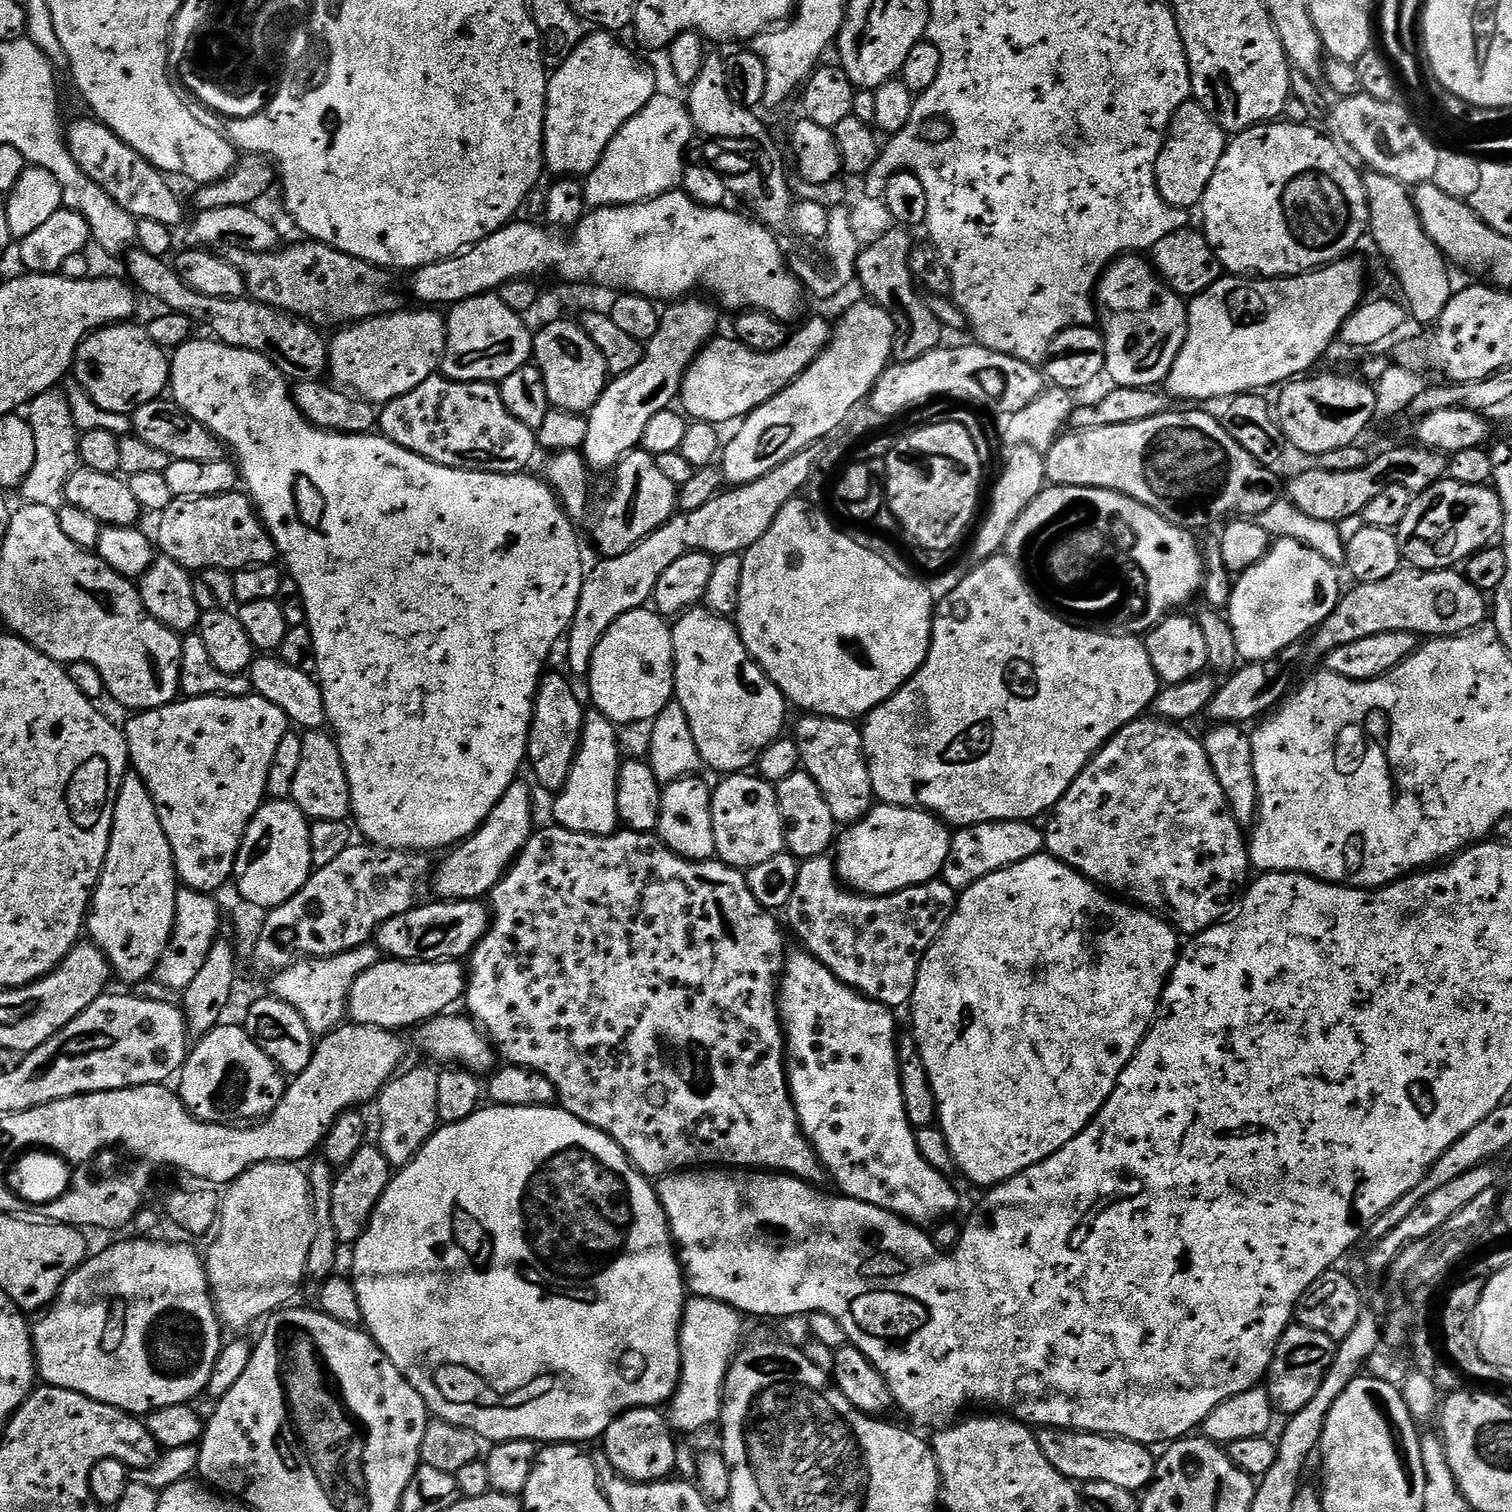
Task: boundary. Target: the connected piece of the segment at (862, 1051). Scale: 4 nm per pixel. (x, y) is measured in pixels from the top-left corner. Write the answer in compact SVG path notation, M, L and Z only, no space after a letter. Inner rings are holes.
M796 950L796 953L789 955L784 961L784 971L780 973L778 981L778 1003L780 1006L780 1022L784 1026L784 1043L786 1045L786 1067L788 1069L788 1091L792 1094L792 1105L796 1108L796 1117L800 1123L800 1129L804 1131L804 1136L816 1152L820 1165L825 1173L837 1184L839 1191L851 1200L861 1200L870 1206L878 1206L887 1212L893 1212L896 1216L901 1216L909 1224L917 1226L929 1226L935 1220L944 1220L960 1204L960 1196L956 1193L954 1185L948 1181L949 1177L943 1172L934 1170L918 1154L916 1145L916 1133L912 1123L906 1118L906 1110L902 1102L902 1082L900 1081L900 1063L896 1060L896 1042L898 1031L896 1032L896 1020L893 1009L887 1008L885 1004L879 1004L877 1000L869 1000L855 988L846 986L839 978L832 973L829 968L822 966L806 951Z

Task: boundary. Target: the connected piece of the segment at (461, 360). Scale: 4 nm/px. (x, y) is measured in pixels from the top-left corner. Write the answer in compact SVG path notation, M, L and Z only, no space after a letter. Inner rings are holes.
M485 294L475 296L469 300L464 300L461 304L451 305L450 311L446 316L446 327L448 337L444 347L444 359L442 361L443 375L449 380L461 380L462 382L499 382L504 380L514 370L518 370L524 364L533 359L532 342L534 333L524 324L521 313L510 310L506 302L500 300L499 295Z

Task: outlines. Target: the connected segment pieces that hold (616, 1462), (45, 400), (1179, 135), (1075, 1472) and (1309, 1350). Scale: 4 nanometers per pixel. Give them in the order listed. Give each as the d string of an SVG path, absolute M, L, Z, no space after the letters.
M632 1408L628 1412L617 1416L602 1437L602 1450L610 1458L614 1470L618 1470L627 1480L633 1480L639 1484L652 1484L656 1480L667 1480L676 1472L677 1437L670 1427L663 1411L656 1408Z
M61 387L44 391L26 408L26 419L34 432L34 467L20 489L23 501L47 506L59 511L65 504L66 482L80 466L79 430L72 418L72 410L65 391Z
M1189 102L1178 109L1168 123L1156 163L1156 185L1164 201L1175 208L1195 209L1214 178L1214 170L1218 170L1218 162L1222 162L1225 147L1224 129L1201 104Z
M1040 1428L1036 1432L1036 1441L1042 1454L1046 1454L1046 1462L1050 1462L1054 1470L1073 1482L1110 1482L1113 1486L1122 1486L1122 1490L1140 1494L1152 1483L1152 1476L1156 1472L1157 1457L1153 1449L1147 1444L1139 1444L1121 1436L1074 1432L1067 1428Z
M1295 1322L1288 1325L1278 1342L1266 1377L1268 1397L1277 1413L1291 1414L1302 1410L1302 1406L1314 1398L1318 1386L1322 1386L1322 1378L1326 1378L1326 1370L1330 1370L1330 1362L1334 1362L1336 1346L1337 1341L1318 1330L1310 1330Z

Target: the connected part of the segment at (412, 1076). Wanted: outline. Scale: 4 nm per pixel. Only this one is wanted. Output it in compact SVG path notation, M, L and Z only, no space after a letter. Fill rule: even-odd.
M412 1068L392 1077L378 1097L380 1104L380 1140L382 1154L399 1170L412 1161L422 1150L424 1143L436 1132L438 1118L438 1078L440 1072L432 1068Z

